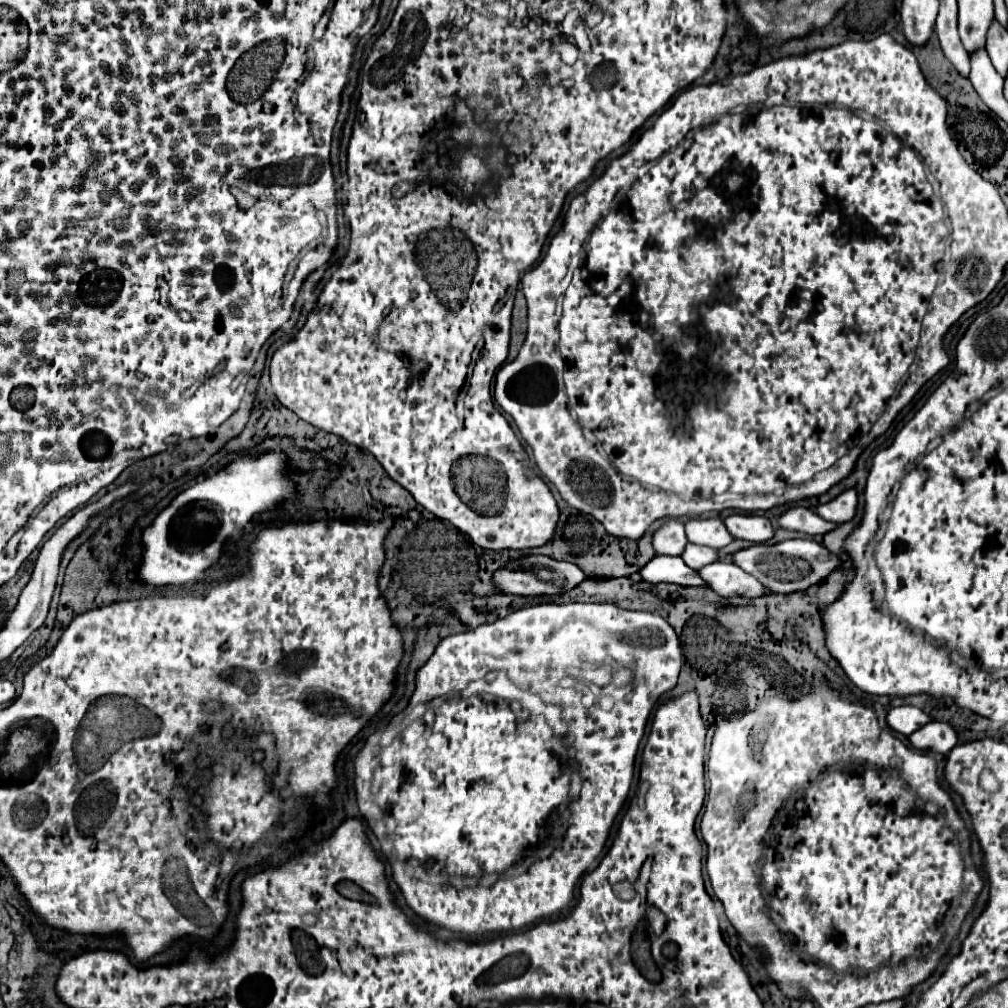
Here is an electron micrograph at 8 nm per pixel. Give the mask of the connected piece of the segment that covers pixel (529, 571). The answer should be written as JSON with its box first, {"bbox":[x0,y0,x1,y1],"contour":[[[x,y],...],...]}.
{"bbox":[493,555,587,595],"contour":[[[543,555],[523,557],[519,561],[509,563],[505,571],[497,571],[497,575],[493,575],[493,581],[497,583],[497,587],[501,587],[503,593],[513,593],[513,595],[563,595],[575,589],[577,585],[581,585],[585,579],[587,575],[577,565],[555,561]]]}

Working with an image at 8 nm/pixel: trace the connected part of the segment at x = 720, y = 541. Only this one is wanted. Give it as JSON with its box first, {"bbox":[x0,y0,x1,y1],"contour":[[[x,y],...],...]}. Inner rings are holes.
{"bbox":[685,519,733,549],"contour":[[[691,519],[685,523],[685,533],[691,543],[713,549],[721,549],[733,541],[733,535],[721,519]]]}

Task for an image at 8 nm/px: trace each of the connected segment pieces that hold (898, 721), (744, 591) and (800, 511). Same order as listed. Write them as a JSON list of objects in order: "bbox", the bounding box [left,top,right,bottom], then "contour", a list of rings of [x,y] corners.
[{"bbox":[887,705,931,735],"contour":[[[913,705],[895,707],[887,715],[889,727],[895,729],[897,733],[903,733],[903,735],[915,733],[919,727],[923,727],[929,721],[931,721],[931,715],[925,713],[925,711],[921,711],[919,707],[913,707]]]},{"bbox":[699,563,773,597],"contour":[[[713,563],[703,567],[699,575],[709,583],[709,587],[721,597],[765,597],[773,595],[769,587],[757,581],[753,575],[743,571],[733,563]]]},{"bbox":[779,507,839,535],"contour":[[[793,507],[789,511],[785,511],[781,517],[779,517],[779,525],[783,529],[789,529],[789,531],[799,531],[799,533],[807,533],[807,535],[825,535],[833,529],[837,529],[839,525],[837,523],[831,523],[831,521],[825,521],[821,519],[815,511],[811,509],[805,509],[805,507]]]}]

